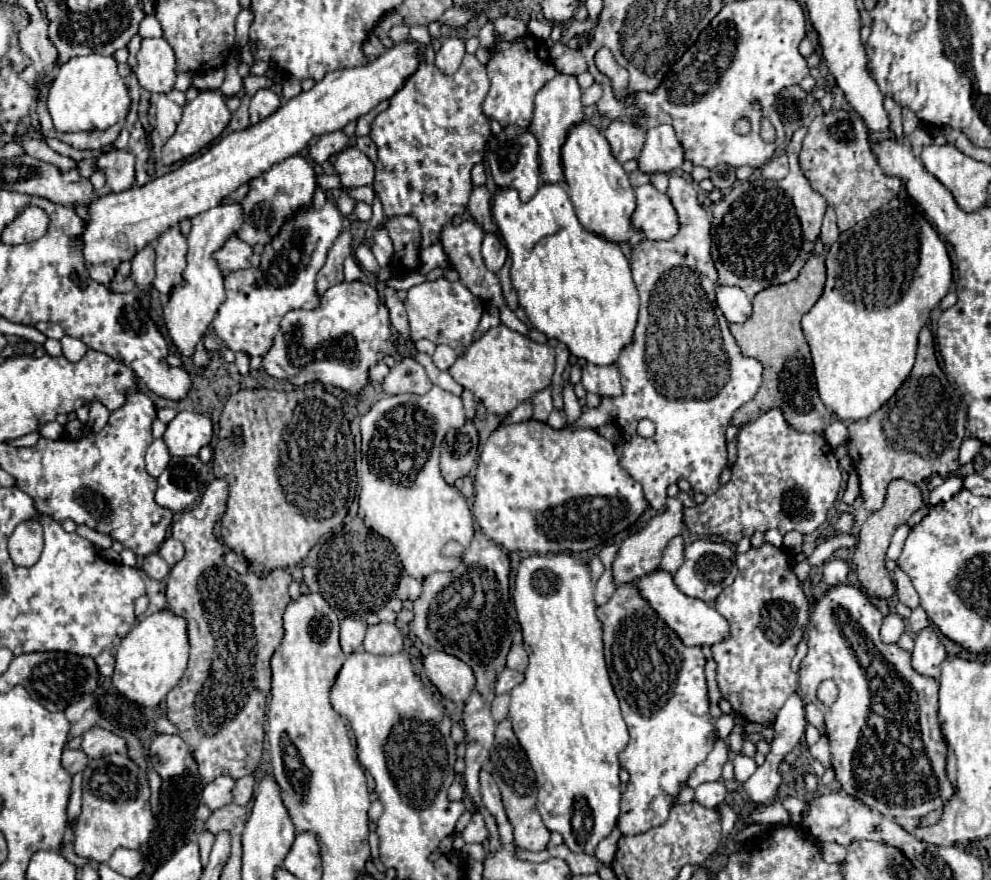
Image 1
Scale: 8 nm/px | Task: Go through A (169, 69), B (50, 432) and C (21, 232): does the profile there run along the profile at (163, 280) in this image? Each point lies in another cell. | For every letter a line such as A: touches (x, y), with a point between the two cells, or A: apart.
A: apart
B: apart
C: apart

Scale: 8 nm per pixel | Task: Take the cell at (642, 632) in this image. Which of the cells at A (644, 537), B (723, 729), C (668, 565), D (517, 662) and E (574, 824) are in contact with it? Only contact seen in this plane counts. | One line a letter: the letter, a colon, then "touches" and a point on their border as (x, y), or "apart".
A: touches (625, 582)
B: touches (715, 729)
C: apart
D: apart
E: touches (612, 687)

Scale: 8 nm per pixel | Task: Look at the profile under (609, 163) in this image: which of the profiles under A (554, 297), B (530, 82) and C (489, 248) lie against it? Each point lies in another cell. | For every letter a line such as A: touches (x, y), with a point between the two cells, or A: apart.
A: touches (581, 223)
B: apart
C: apart

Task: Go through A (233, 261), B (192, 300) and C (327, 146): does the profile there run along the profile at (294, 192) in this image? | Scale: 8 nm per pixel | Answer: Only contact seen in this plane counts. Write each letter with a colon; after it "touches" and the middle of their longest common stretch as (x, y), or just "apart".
A: touches (246, 242)
B: touches (242, 218)
C: touches (311, 160)

